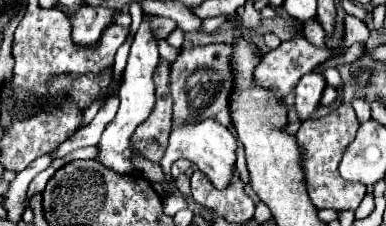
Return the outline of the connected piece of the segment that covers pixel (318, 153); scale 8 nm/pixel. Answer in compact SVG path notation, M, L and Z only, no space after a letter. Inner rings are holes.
M340 106L338 110L330 112L328 116L322 116L318 120L306 120L302 122L296 140L302 150L302 172L308 188L308 196L314 202L316 208L332 208L332 210L356 210L366 194L366 186L362 184L346 184L338 174L338 162L342 158L344 148L348 142L354 140L354 134L358 132L360 122L356 120L356 114L352 106Z

